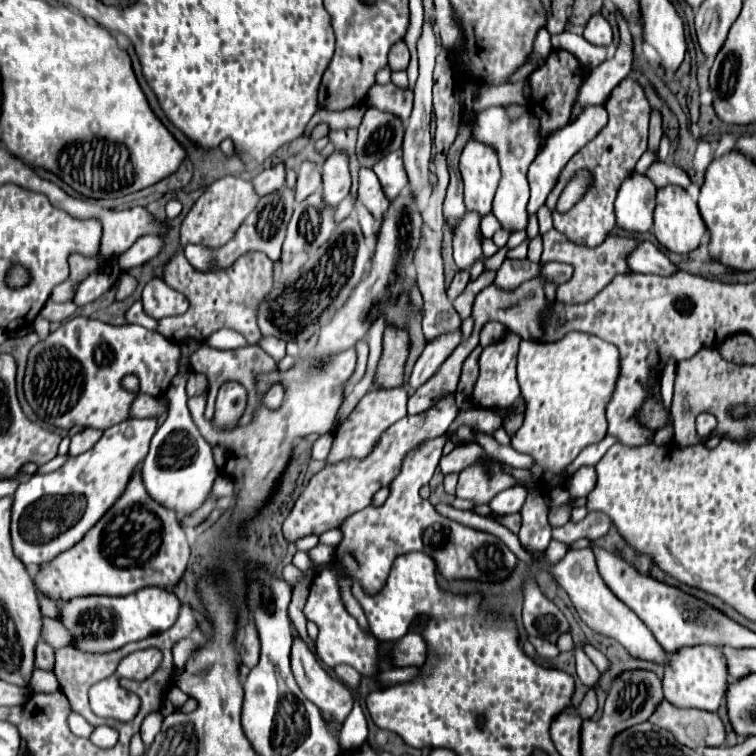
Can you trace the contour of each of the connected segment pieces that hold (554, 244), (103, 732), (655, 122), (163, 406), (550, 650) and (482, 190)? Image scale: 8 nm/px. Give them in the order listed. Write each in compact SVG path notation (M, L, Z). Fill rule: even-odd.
M554 228L542 236L542 244L544 244L544 252L542 252L542 262L568 262L574 266L574 273L570 281L561 284L557 288L556 302L564 302L564 304L580 304L580 302L588 302L592 300L606 284L608 280L612 280L616 274L628 274L630 268L626 266L624 258L630 252L630 248L636 248L638 240L630 240L630 238L614 238L608 236L604 240L604 244L596 246L596 248L580 248L572 242L568 242L560 232L556 232Z
M98 726L94 728L94 732L90 734L90 742L96 744L98 748L112 748L118 742L118 734L114 728L108 726Z
M652 112L650 116L650 138L648 138L648 152L656 152L658 144L662 138L662 122L660 122L660 114Z
M138 396L132 404L134 418L148 418L148 416L162 416L168 412L168 398L154 398L154 396Z
M534 638L534 640L532 640L532 646L534 646L534 650L536 650L536 654L538 654L540 658L552 660L552 658L558 656L558 648L556 648L556 644L550 644L550 642L546 642L546 640Z
M470 138L460 154L460 174L464 180L466 210L480 216L488 214L500 182L500 168L492 148Z

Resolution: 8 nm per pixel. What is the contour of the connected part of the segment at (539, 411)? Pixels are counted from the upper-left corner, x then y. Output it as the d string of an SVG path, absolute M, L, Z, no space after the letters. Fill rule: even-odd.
M570 332L558 342L532 342L522 340L518 352L518 382L522 398L526 400L526 414L522 428L512 436L512 448L536 460L531 472L540 480L543 491L553 490L553 479L559 477L566 464L570 464L586 446L598 444L606 436L604 408L616 390L620 378L620 352L592 334Z

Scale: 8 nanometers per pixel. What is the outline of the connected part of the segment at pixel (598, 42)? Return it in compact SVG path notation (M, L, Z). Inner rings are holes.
M594 14L586 28L584 28L584 38L594 44L594 46L608 46L612 44L612 28L610 24L604 20L602 14Z

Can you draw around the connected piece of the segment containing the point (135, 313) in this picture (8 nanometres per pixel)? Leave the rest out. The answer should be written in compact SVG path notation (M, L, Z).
M134 302L128 310L126 310L126 322L128 324L140 324L148 330L154 330L156 332L156 326L158 322L154 318L150 318L146 312L142 312L142 304L140 302Z

